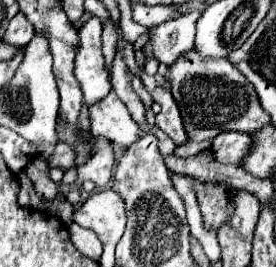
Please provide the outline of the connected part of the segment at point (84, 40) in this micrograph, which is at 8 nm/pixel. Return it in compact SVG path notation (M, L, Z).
M91 17L79 29L79 47L75 57L75 77L83 89L83 111L81 125L89 127L87 105L101 101L111 91L111 77L105 67L105 57L101 53L101 21Z

